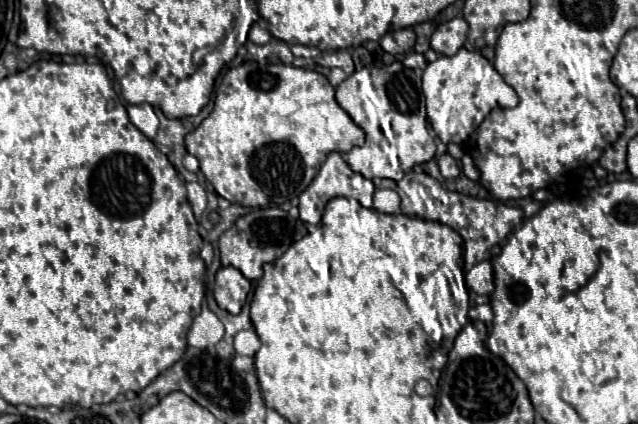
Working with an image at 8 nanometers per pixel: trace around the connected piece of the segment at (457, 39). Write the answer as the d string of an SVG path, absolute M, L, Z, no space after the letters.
M454 18L450 22L444 22L436 28L436 32L430 38L432 50L438 54L452 56L464 46L466 34L468 34L468 24L464 18Z

